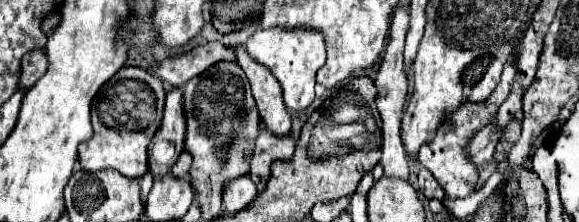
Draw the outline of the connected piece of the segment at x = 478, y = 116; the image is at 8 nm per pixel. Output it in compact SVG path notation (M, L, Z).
M512 56L508 58L508 64L504 66L504 72L502 72L502 78L500 78L500 84L496 86L496 90L492 92L492 96L484 102L484 104L472 104L472 102L464 102L460 108L456 108L456 112L452 112L452 120L448 120L448 124L442 124L438 130L436 130L436 136L428 142L428 144L422 144L420 146L420 152L418 152L418 162L420 166L428 168L432 172L432 176L438 180L438 184L446 190L448 196L458 196L458 198L464 198L472 192L474 184L476 184L476 166L474 164L468 164L466 160L466 142L472 138L472 134L476 134L480 128L484 128L486 124L490 124L494 120L494 114L496 110L500 108L500 104L506 100L506 96L510 94L510 86L512 86L512 80L516 76L516 68L514 64L510 62Z

